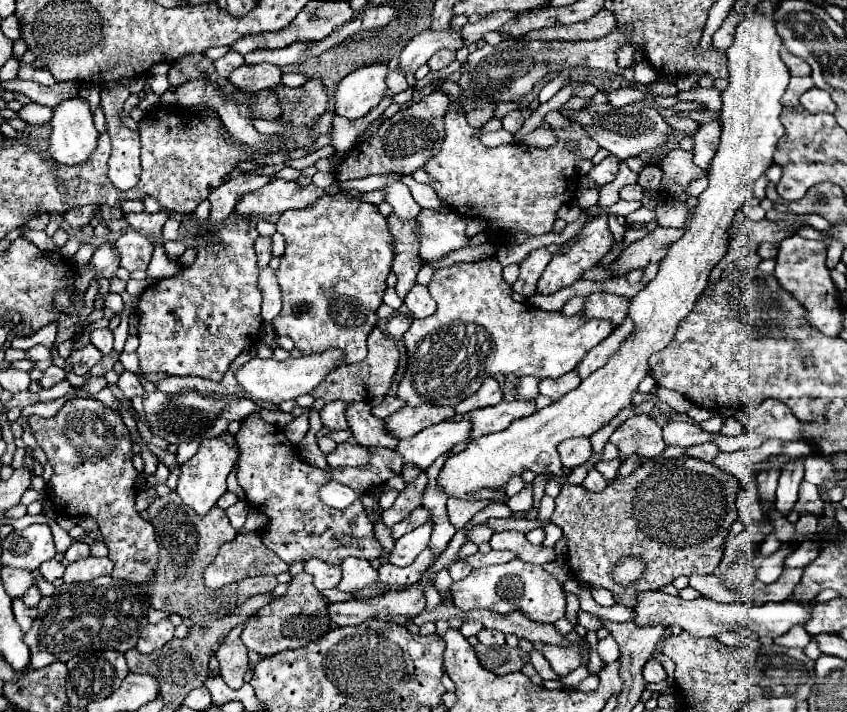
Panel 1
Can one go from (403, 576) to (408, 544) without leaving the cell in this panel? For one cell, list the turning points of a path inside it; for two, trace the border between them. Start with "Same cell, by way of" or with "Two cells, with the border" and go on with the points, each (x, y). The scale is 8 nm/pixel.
Two cells, with the border (386, 561), (397, 567), (408, 567), (427, 547), (429, 547)

